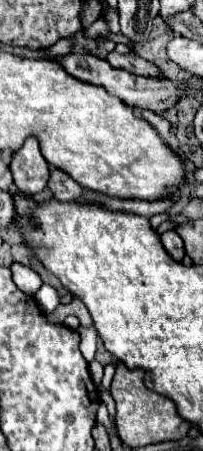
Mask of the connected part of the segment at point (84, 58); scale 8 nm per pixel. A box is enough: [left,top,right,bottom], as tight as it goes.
[56,53,180,113]

